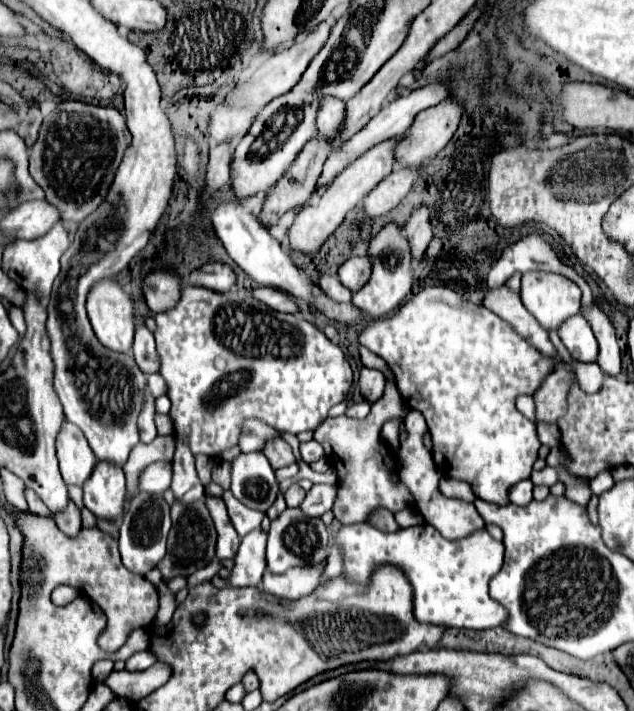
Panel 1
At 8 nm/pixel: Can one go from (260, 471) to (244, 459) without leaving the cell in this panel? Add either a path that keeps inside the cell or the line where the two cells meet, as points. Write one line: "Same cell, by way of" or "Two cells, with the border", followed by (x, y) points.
Same cell, by way of (253, 463)

